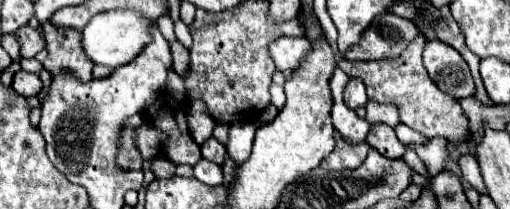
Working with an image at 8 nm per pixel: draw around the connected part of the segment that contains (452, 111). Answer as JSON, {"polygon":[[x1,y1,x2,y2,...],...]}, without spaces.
{"polygon":[[417,37,409,43,409,47,397,59,381,59,381,61,349,61,339,59,337,65,349,75,359,77,365,83,369,101,395,105,399,109,399,121,409,125,411,129,419,131,425,137,447,137,451,143,461,143,467,139,467,117,459,107,457,99,449,97,447,93,439,91,437,85,429,79,423,63,421,53,425,47,425,37]]}

